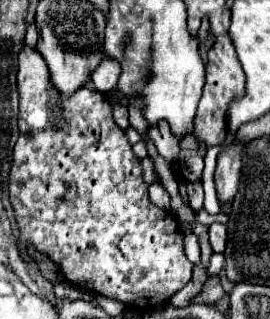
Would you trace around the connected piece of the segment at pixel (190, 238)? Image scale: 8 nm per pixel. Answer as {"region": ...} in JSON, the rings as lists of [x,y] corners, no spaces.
{"region":[[[193,232],[184,233],[183,246],[185,246],[185,252],[187,252],[189,260],[193,264],[199,264],[201,262],[201,258],[199,258],[199,240],[197,240],[197,236]]]}

